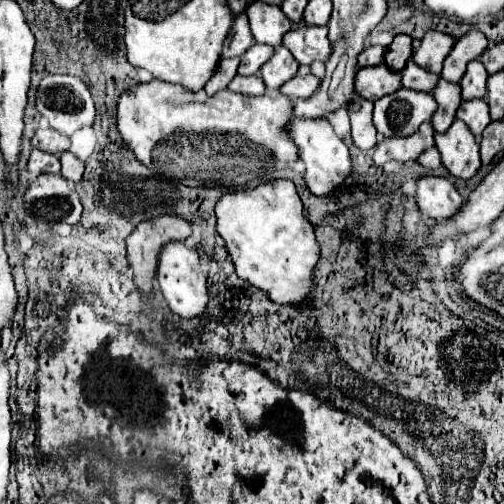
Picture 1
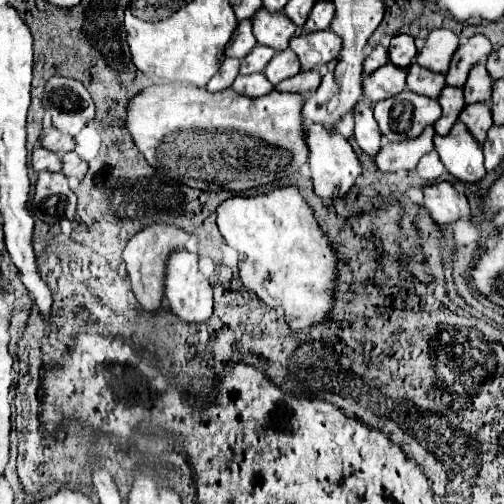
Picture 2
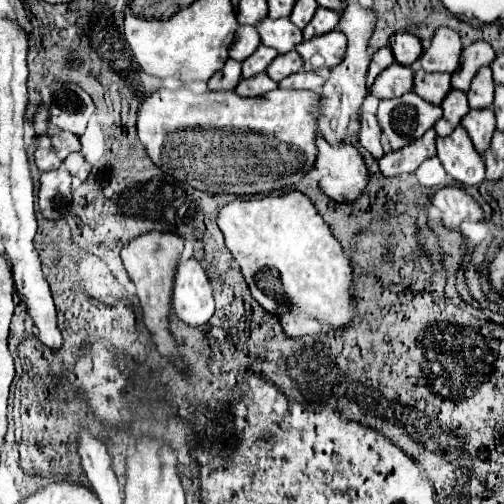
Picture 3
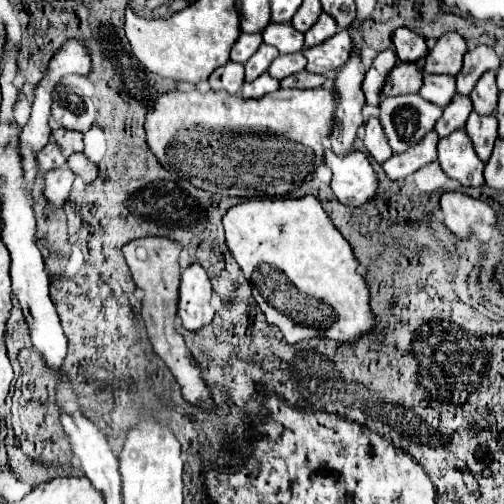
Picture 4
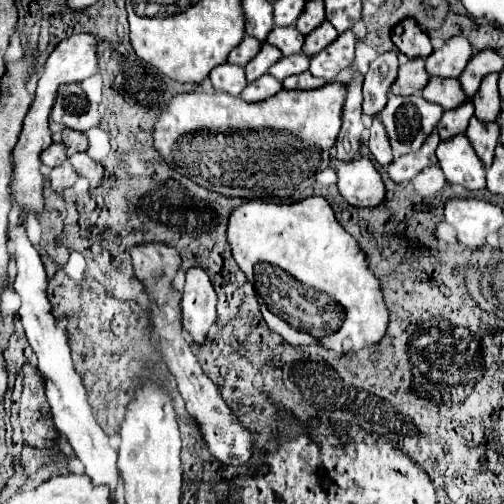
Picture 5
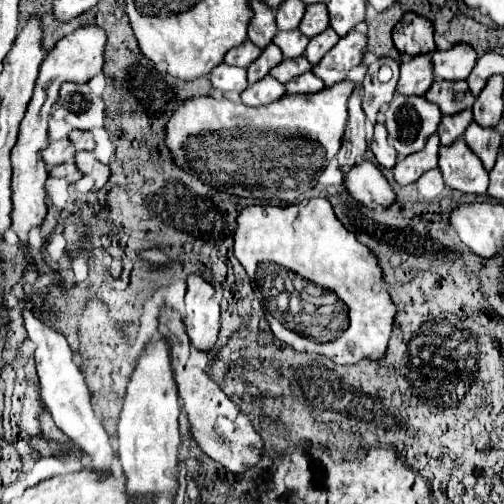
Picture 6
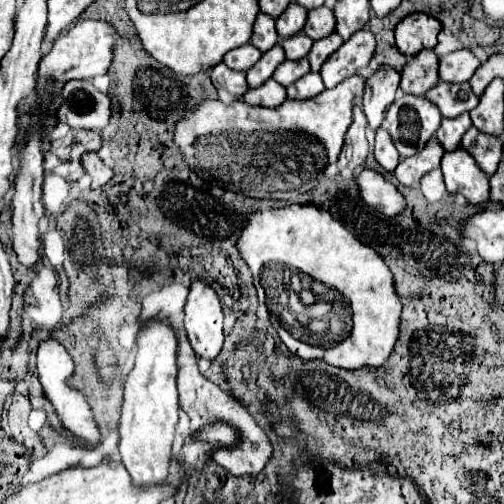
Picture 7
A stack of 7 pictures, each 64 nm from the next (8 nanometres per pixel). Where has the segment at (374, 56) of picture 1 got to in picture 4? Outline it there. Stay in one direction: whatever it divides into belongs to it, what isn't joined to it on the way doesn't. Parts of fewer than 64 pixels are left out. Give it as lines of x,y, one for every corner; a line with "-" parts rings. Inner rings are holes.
390,48
384,50
384,52
380,52
374,58
374,62
372,62
372,66
366,72
366,78
362,82
362,90
364,90
364,96
366,96
366,104
368,106
376,106
376,108
380,106
382,86
384,86
388,74
390,74
390,70
396,66
396,62
398,62
398,56

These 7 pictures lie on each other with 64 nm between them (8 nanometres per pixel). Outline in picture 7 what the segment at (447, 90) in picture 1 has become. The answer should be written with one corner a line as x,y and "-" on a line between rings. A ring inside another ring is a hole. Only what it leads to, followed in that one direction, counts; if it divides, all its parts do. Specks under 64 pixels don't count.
464,112
464,116
456,116
452,120
442,120
440,130
436,132
438,142
442,144
444,150
456,150
460,146
460,140
464,136
464,132
472,126
472,120
468,116
468,112

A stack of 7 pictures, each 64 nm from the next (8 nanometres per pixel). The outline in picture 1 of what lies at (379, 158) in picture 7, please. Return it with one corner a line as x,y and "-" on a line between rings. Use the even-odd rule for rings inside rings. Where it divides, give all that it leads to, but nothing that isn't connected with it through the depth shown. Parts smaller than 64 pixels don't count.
356,96
356,100
352,100
352,108
348,108
350,112
350,122
352,122
352,138
354,144
368,152
374,150
378,144
378,136
376,136
376,128
372,124
372,102
368,102
362,96

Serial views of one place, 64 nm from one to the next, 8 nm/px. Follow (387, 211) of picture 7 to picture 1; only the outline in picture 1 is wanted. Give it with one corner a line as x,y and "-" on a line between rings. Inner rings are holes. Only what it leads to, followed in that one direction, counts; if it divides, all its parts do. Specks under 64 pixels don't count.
294,118
292,124
288,126
288,132
296,142
296,146
300,148
300,158
306,164
306,182
312,194
328,196
352,174
352,160
350,160
348,146
342,142
340,136
336,136
328,120

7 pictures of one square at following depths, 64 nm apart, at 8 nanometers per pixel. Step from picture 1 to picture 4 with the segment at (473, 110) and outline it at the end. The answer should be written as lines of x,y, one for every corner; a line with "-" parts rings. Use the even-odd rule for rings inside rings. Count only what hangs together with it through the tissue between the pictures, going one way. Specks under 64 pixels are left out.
472,112
464,130
474,144
474,150
478,154
478,158
482,162
488,162
488,158
492,154
492,146
498,138
496,116
476,116
476,112

